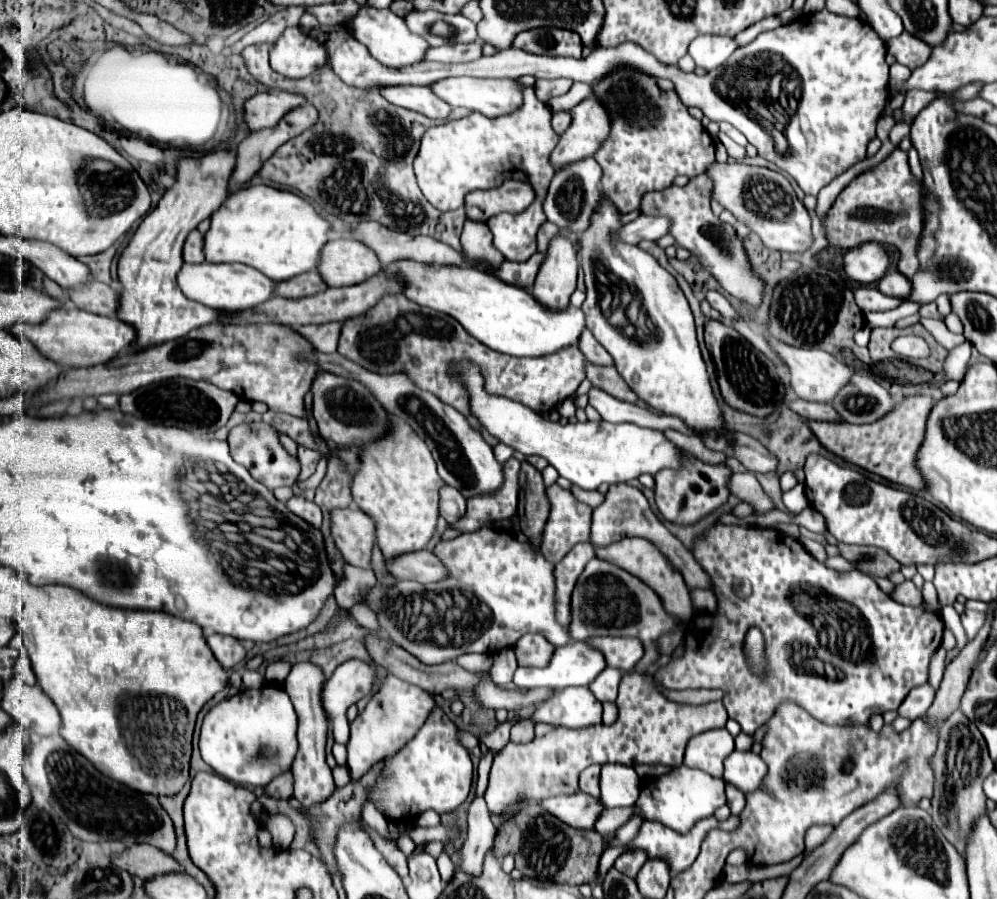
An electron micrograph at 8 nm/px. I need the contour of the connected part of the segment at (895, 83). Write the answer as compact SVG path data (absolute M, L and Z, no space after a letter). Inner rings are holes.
M892 63L890 65L890 87L894 91L902 89L902 81L906 81L906 77L910 77L910 69L900 65L900 63Z

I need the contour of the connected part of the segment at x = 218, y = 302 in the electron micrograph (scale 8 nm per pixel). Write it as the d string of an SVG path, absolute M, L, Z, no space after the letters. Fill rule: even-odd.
M202 263L202 265L184 265L182 273L178 273L178 287L186 297L192 301L198 301L202 305L208 305L212 309L220 311L246 311L254 309L268 299L274 297L276 283L262 275L258 269L252 269L242 263Z

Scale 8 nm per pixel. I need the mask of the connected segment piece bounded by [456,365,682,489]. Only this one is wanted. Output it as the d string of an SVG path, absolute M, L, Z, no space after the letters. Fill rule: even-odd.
M458 365L462 381L470 389L472 413L486 425L490 435L498 437L502 443L514 447L524 455L544 457L560 477L582 489L598 489L602 483L626 483L642 473L658 473L664 467L678 467L678 457L682 451L670 443L662 431L644 429L634 423L608 423L608 421L584 421L584 423L554 423L542 415L526 409L526 405L508 401L506 397L488 395L482 389L482 375L474 365Z

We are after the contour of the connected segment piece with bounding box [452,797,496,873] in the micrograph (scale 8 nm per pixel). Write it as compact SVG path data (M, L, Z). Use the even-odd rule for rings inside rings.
M474 797L468 809L468 837L458 853L452 855L454 865L466 869L466 873L480 873L484 855L492 849L496 839L496 827L486 809L484 797Z

